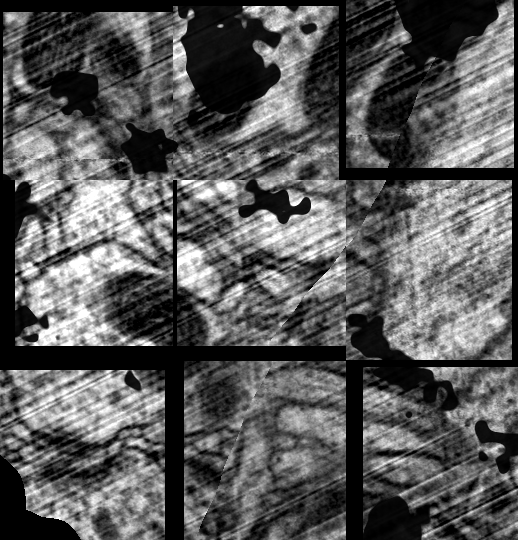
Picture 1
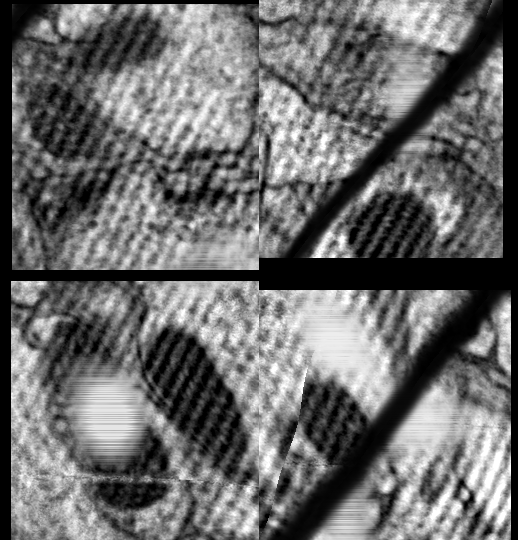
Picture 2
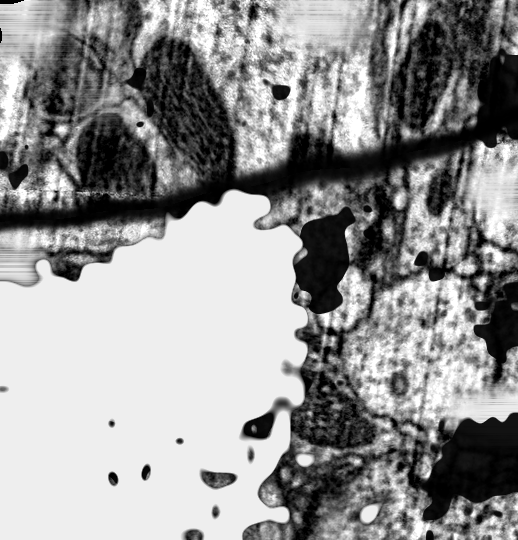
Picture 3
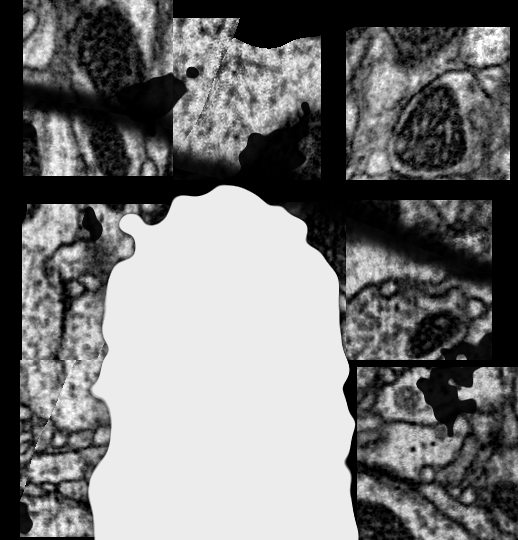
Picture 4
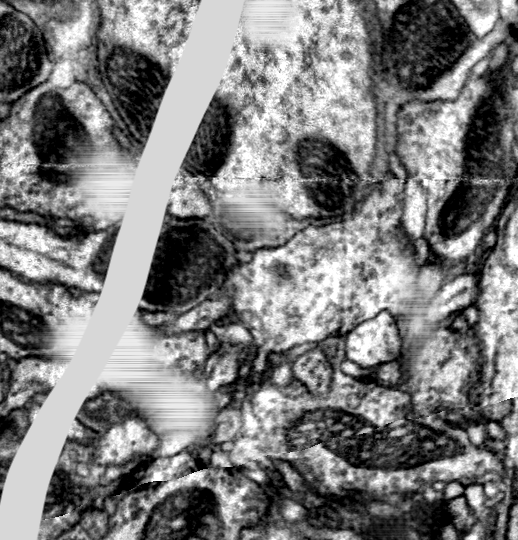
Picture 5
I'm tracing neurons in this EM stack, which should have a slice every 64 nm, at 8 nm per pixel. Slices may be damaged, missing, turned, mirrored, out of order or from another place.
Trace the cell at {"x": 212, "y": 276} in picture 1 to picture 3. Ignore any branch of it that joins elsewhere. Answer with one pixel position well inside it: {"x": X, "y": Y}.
{"x": 350, "y": 298}

